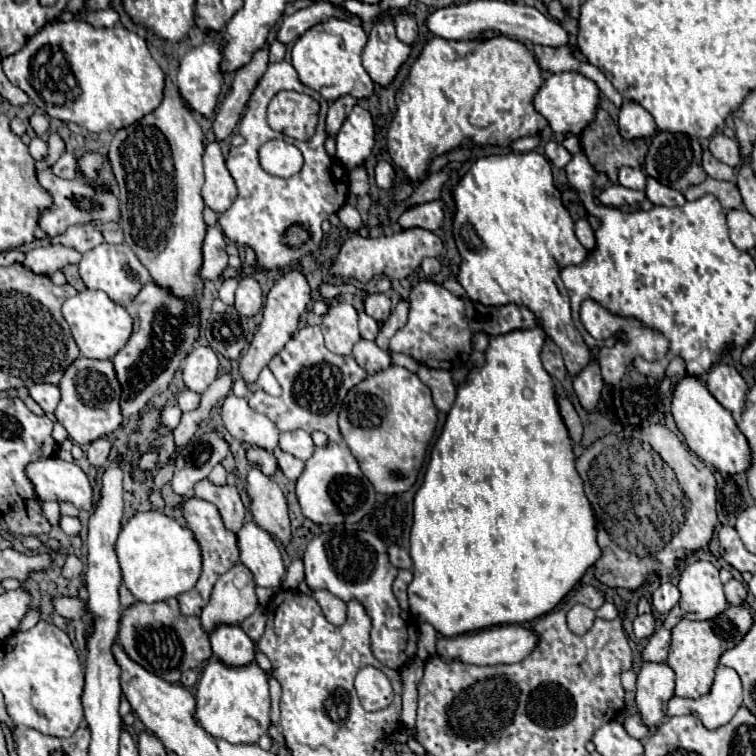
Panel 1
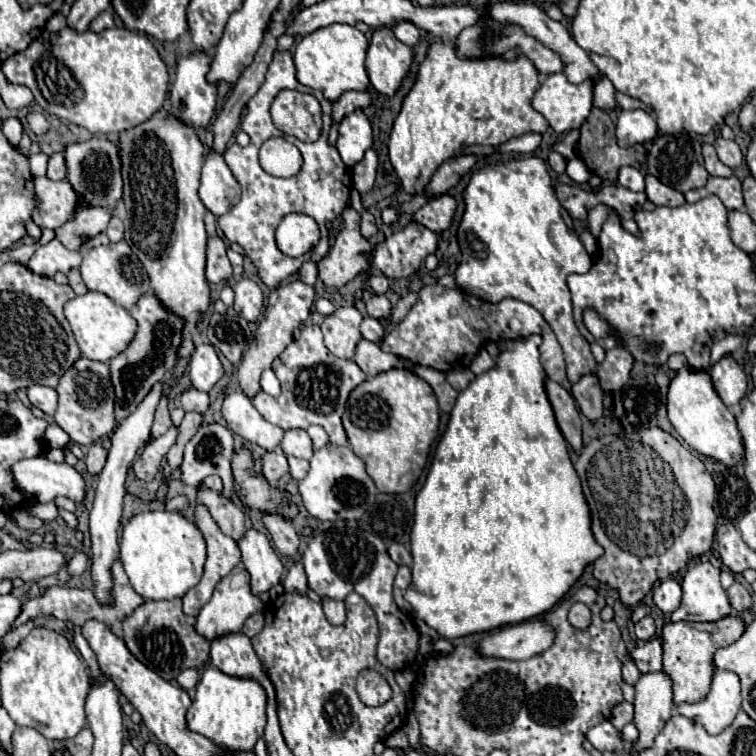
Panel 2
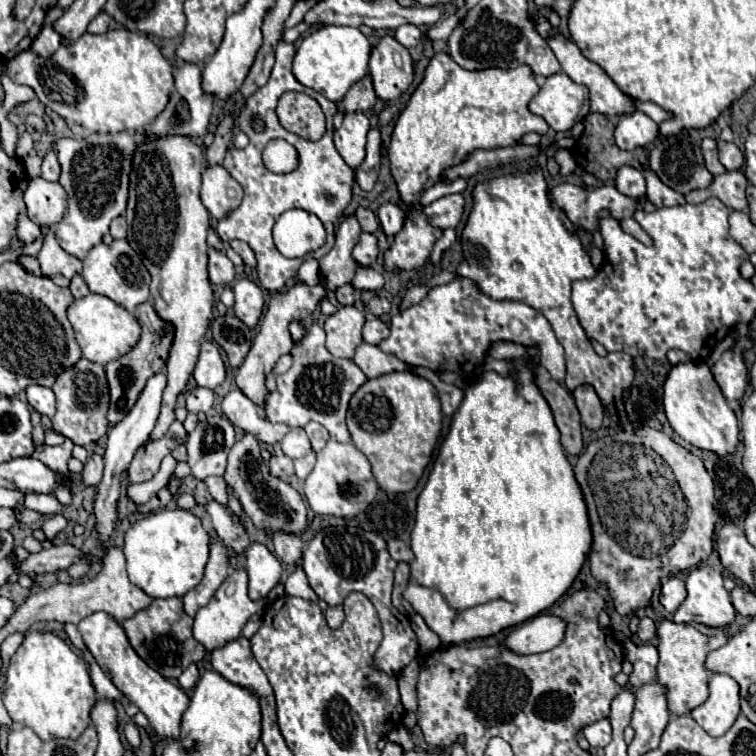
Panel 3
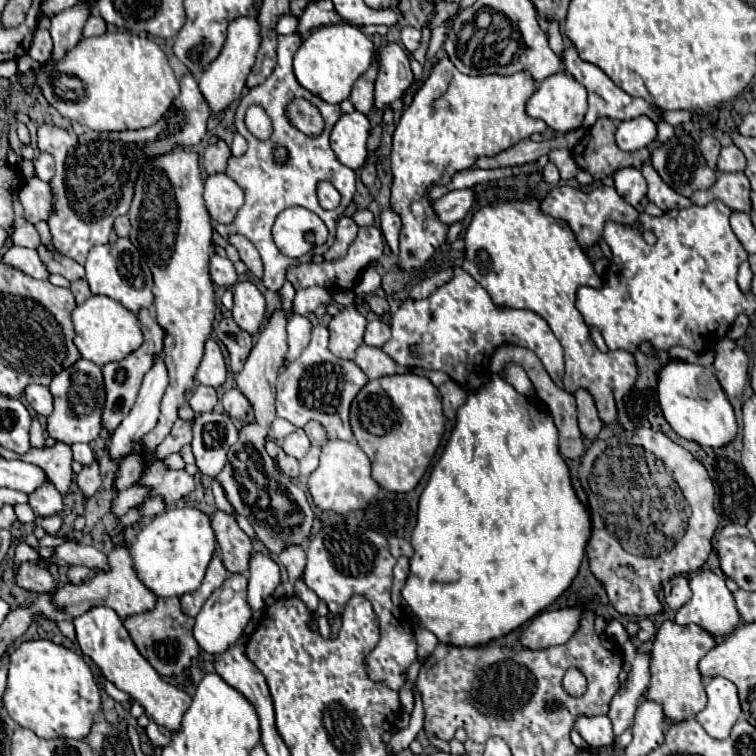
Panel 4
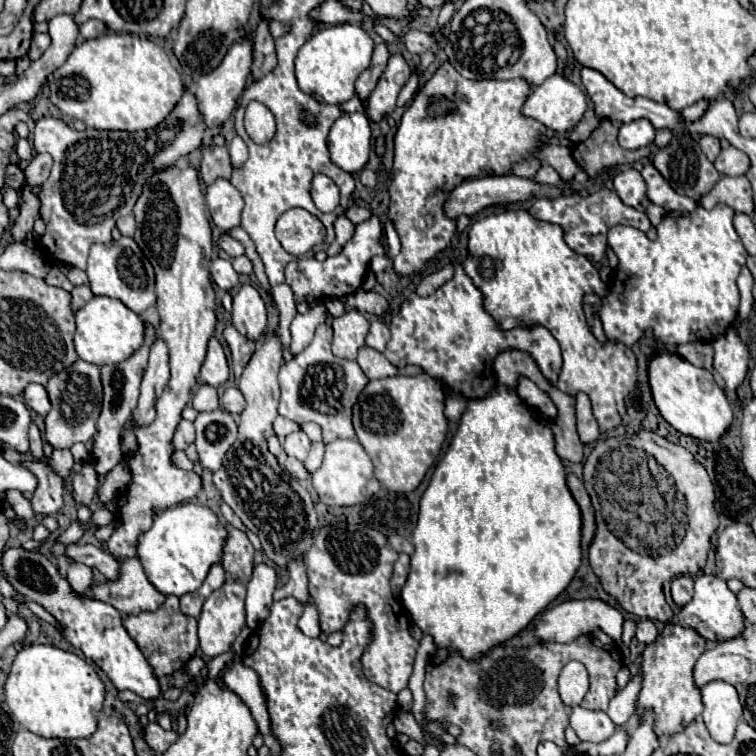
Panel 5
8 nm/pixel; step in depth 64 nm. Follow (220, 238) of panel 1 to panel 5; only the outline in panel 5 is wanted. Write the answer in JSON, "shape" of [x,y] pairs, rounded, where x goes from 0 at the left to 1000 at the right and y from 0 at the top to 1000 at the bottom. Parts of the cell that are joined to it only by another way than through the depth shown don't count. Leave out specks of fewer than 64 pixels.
{"shape":[[[286,341],[278,352],[278,362],[280,362],[280,370],[288,381],[299,384],[299,386],[310,386],[317,381],[317,362],[307,354],[304,344],[294,344],[294,341]]]}

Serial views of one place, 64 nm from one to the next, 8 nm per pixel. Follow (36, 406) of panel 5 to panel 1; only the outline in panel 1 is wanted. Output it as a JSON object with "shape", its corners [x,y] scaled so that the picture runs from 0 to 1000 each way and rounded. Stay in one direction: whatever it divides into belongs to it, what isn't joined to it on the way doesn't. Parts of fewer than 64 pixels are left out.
{"shape":[[[45,508],[40,513],[40,526],[61,545],[69,548],[79,532],[79,516],[69,508]]]}

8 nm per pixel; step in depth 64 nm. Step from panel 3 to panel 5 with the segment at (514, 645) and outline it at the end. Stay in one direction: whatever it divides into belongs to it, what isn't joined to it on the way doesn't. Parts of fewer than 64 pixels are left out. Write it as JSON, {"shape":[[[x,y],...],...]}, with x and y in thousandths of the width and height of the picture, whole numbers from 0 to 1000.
{"shape":[[[770,791],[770,794],[749,794],[728,807],[720,810],[717,820],[712,823],[709,828],[709,841],[720,849],[730,847],[730,849],[757,849],[762,847],[762,841],[780,841],[780,839],[788,839],[788,833],[796,833],[796,836],[810,836],[810,844],[815,847],[815,852],[820,852],[820,839],[823,839],[823,810],[794,794],[794,791]]]}

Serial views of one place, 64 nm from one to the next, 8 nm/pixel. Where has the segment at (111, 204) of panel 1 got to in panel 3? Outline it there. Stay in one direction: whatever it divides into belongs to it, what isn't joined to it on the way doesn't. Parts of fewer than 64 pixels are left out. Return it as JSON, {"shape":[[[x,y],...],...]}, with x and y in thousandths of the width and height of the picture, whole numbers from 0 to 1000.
{"shape":[[[56,235],[40,238],[32,262],[40,267],[45,257],[45,272],[37,272],[37,286],[48,296],[74,296],[87,275],[87,254],[77,241],[63,241]]]}

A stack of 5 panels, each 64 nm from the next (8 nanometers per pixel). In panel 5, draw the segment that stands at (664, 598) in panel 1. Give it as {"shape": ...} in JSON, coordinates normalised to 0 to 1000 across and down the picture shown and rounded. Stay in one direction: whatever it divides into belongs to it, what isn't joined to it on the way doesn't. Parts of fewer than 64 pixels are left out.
{"shape":[[[899,762],[889,767],[889,794],[894,802],[910,799],[915,794],[915,765],[913,762]]]}

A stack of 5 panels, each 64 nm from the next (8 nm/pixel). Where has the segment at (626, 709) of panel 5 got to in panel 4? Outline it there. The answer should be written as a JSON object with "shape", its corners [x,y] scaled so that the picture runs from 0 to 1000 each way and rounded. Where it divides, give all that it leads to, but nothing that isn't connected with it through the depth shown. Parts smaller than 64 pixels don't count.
{"shape":[[[828,849],[823,854],[823,862],[831,870],[831,876],[836,878],[836,886],[831,892],[831,899],[825,902],[825,910],[820,910],[807,929],[804,950],[810,952],[815,974],[836,960],[844,929],[852,921],[852,913],[854,913],[857,899],[860,899],[860,889],[857,889],[860,868],[857,865],[841,865],[841,860],[833,849]]]}

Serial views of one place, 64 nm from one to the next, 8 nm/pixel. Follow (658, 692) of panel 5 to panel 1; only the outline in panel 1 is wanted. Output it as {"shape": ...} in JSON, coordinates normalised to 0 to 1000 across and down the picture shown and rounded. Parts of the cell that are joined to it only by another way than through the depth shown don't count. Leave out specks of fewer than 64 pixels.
{"shape":[[[989,799],[981,802],[966,802],[960,810],[942,820],[931,823],[915,823],[915,820],[899,820],[889,831],[889,849],[884,860],[884,881],[894,892],[894,921],[899,923],[926,923],[931,921],[944,899],[944,884],[950,881],[950,870],[958,860],[974,854],[984,839],[995,828],[995,807]]]}

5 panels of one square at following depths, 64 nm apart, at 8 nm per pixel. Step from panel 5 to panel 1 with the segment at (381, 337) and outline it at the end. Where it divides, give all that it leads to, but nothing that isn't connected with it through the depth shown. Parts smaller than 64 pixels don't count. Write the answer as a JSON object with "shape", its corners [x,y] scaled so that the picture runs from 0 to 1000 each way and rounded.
{"shape":[[[476,413],[474,431],[476,431],[476,442],[479,442],[479,447],[484,447],[484,450],[495,450],[495,447],[500,444],[500,439],[503,439],[500,426],[492,423],[484,413]]]}

